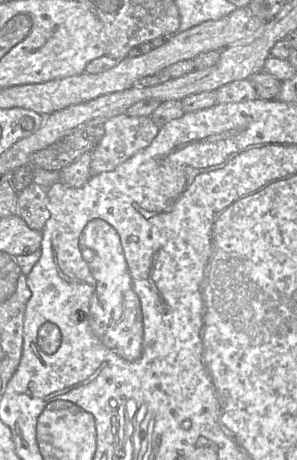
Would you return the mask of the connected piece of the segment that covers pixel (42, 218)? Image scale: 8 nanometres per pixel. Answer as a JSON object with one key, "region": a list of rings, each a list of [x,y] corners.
{"region":[[[30,185],[19,192],[19,215],[34,230],[43,230],[50,218],[47,190],[38,185]]]}

